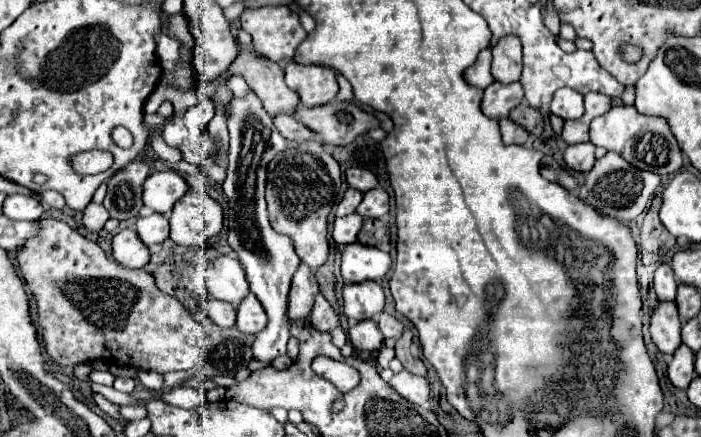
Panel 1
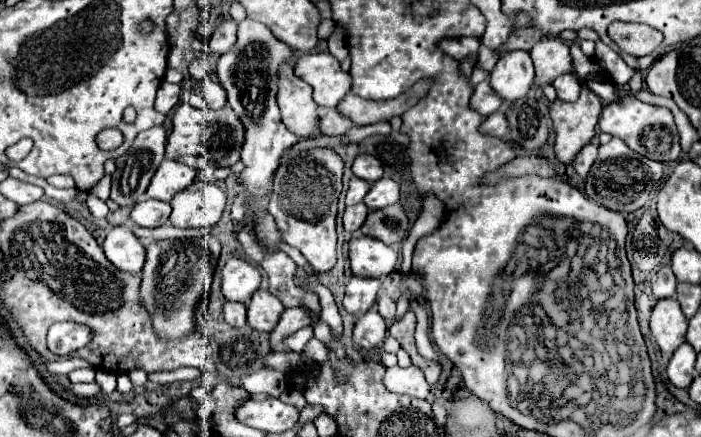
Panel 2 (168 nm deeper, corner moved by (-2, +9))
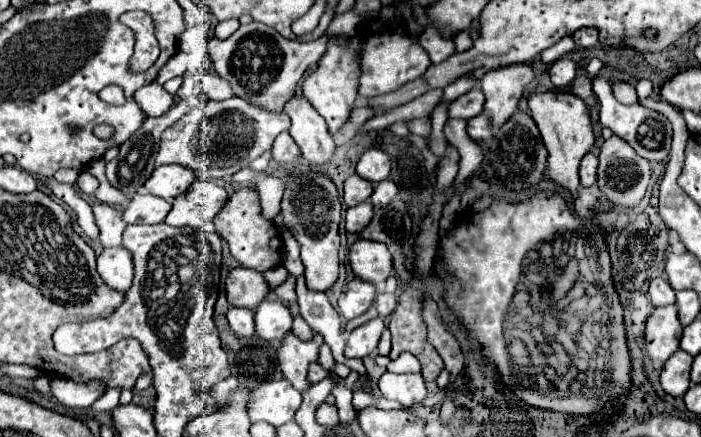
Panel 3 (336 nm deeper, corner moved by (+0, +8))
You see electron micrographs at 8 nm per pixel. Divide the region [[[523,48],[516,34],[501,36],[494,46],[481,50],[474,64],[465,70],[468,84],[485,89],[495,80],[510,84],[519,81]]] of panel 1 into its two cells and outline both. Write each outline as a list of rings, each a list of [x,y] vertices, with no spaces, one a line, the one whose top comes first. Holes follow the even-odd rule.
[[[507,34],[489,47],[492,53],[491,72],[495,80],[510,84],[519,81],[523,67],[523,48],[516,34]]]
[[[489,48],[481,50],[474,64],[465,70],[465,79],[468,84],[485,89],[495,81],[491,72],[492,53]]]

